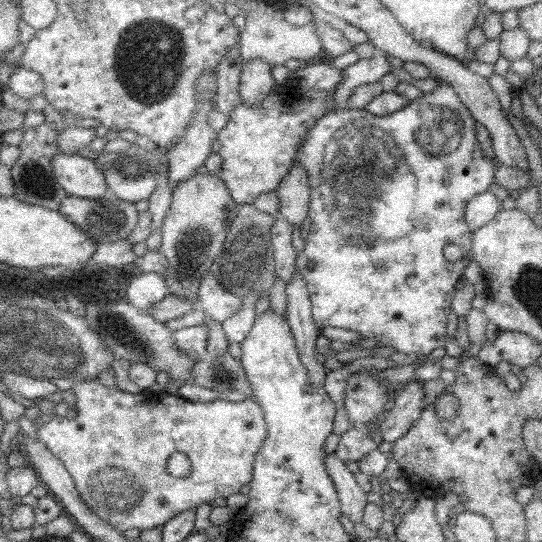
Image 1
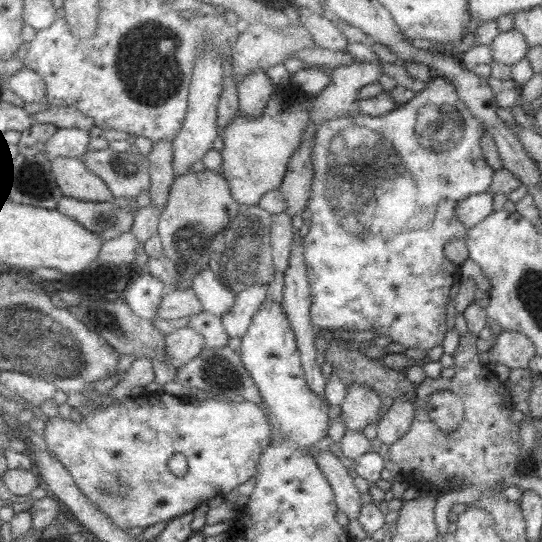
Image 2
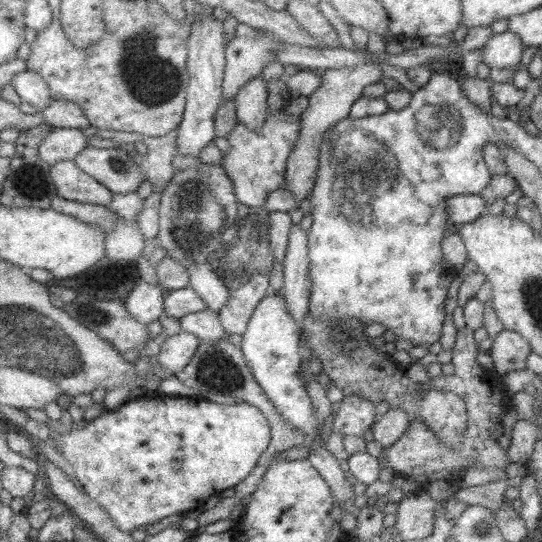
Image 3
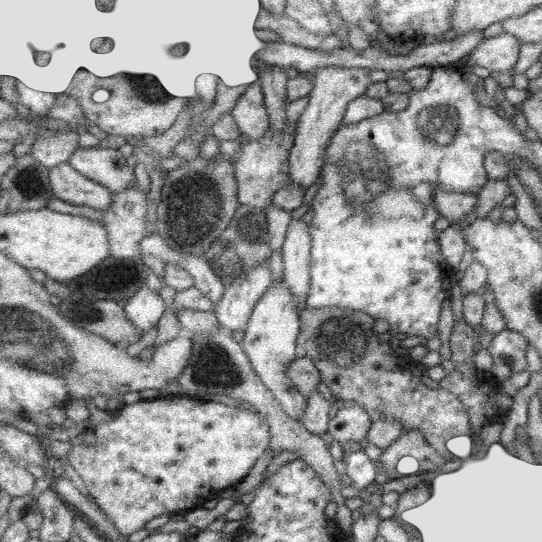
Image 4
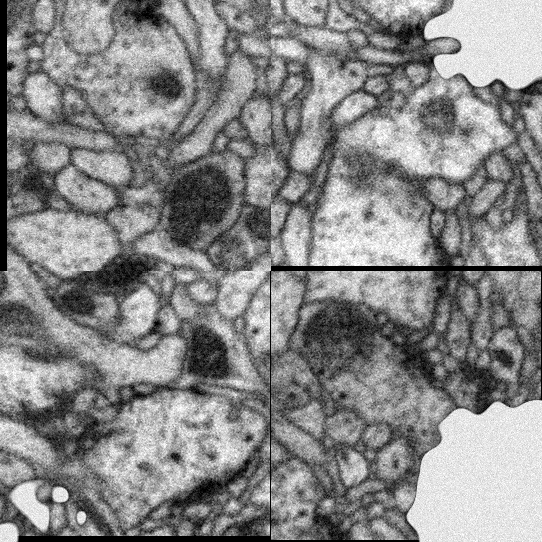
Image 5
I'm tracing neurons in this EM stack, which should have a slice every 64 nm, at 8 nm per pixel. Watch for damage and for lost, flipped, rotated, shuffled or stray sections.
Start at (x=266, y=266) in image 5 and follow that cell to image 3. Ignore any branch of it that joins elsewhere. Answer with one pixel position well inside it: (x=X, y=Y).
(x=243, y=302)

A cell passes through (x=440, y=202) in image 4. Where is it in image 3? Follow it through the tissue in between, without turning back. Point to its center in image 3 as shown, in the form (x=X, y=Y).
(x=463, y=210)

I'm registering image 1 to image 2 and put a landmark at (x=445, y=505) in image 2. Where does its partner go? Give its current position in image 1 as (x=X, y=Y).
(x=445, y=505)

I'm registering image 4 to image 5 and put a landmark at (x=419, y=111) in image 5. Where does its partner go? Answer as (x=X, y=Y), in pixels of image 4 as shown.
(x=420, y=116)

